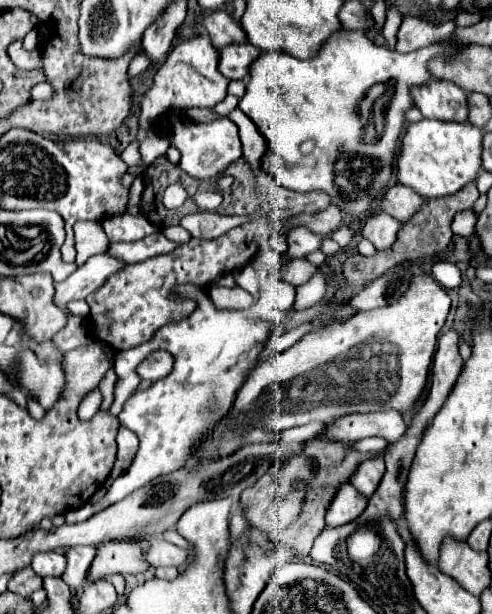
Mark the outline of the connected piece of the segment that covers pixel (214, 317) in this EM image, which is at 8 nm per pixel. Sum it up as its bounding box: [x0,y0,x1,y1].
[66,227,320,523]

